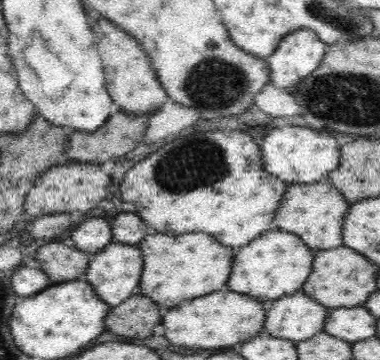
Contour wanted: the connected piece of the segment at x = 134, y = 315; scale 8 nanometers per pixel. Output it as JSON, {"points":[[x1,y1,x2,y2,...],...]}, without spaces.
{"points":[[137,292,133,298,127,298,127,302,113,307,105,318,104,328,119,336,147,338,157,324,161,324,159,306]]}

